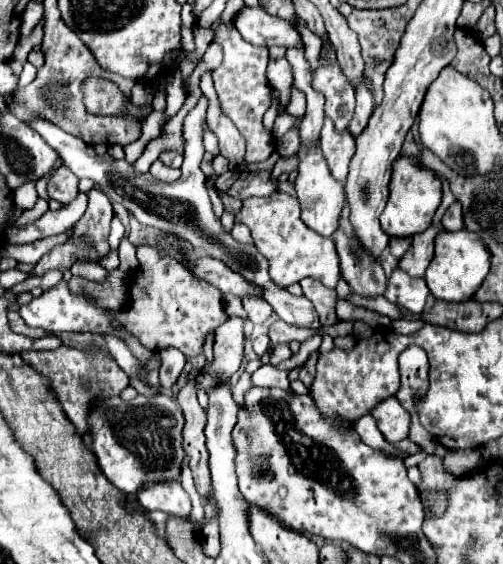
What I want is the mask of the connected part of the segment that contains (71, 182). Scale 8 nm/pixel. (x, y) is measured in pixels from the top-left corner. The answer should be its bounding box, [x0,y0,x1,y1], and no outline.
[48,167,78,203]

